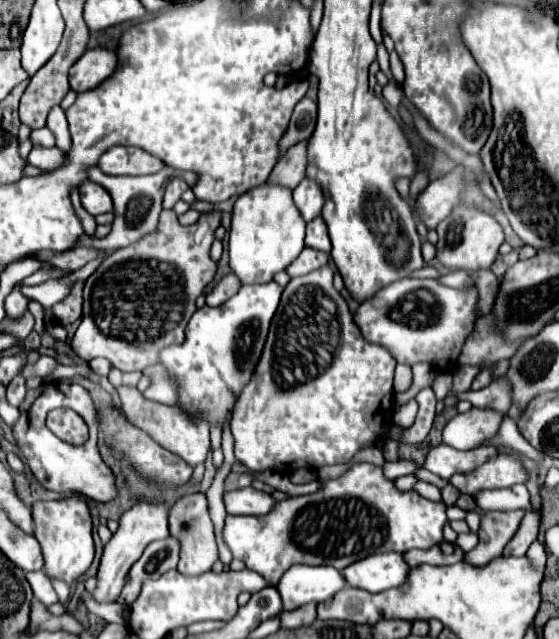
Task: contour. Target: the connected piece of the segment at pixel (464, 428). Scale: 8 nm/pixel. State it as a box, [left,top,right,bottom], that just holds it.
[443,408,503,450]

